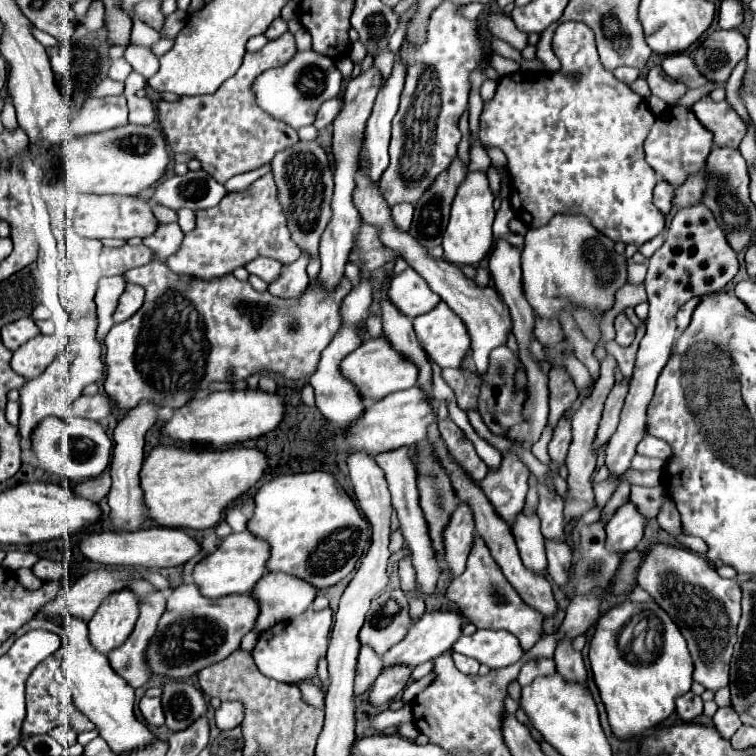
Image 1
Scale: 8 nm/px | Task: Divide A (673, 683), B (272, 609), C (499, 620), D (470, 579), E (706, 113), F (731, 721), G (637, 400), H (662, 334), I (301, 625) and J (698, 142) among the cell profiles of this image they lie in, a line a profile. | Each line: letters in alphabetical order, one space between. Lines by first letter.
A
B
C D
E
F
G H
I
J

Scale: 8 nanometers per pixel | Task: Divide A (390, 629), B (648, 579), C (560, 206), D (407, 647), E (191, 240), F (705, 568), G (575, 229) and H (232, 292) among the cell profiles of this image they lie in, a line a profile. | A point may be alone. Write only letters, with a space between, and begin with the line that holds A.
A
B F
C
D
E
G
H

